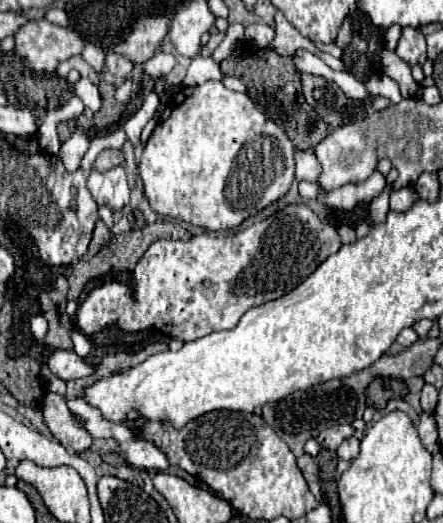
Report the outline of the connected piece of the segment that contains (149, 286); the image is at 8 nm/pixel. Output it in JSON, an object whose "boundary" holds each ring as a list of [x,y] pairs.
{"boundary":[[[293,203],[285,209],[277,211],[273,217],[259,221],[235,235],[215,237],[215,235],[193,235],[187,241],[173,241],[173,239],[159,239],[155,241],[145,255],[139,259],[133,277],[135,289],[111,281],[97,289],[93,289],[87,299],[83,301],[81,309],[77,311],[77,327],[85,335],[93,335],[107,325],[117,323],[125,331],[141,331],[141,329],[161,329],[163,333],[171,335],[173,339],[181,341],[195,341],[213,331],[233,329],[241,315],[261,303],[279,299],[281,295],[293,291],[301,281],[305,281],[329,255],[337,253],[341,247],[341,239],[337,229],[327,221],[319,219],[313,209],[305,203]]]}

